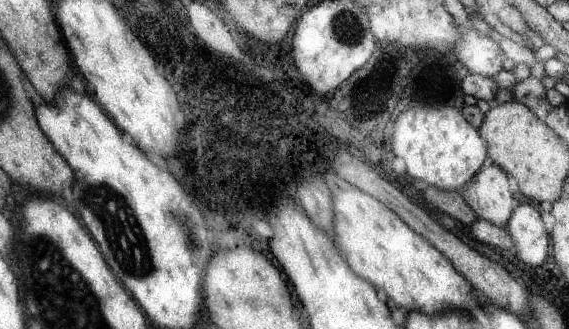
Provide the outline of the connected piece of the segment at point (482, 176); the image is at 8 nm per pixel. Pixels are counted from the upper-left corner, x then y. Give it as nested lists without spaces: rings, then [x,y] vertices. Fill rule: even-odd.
[[[495,163],[479,169],[459,192],[479,219],[502,227],[510,221],[511,213],[520,203],[511,194],[506,171]]]

